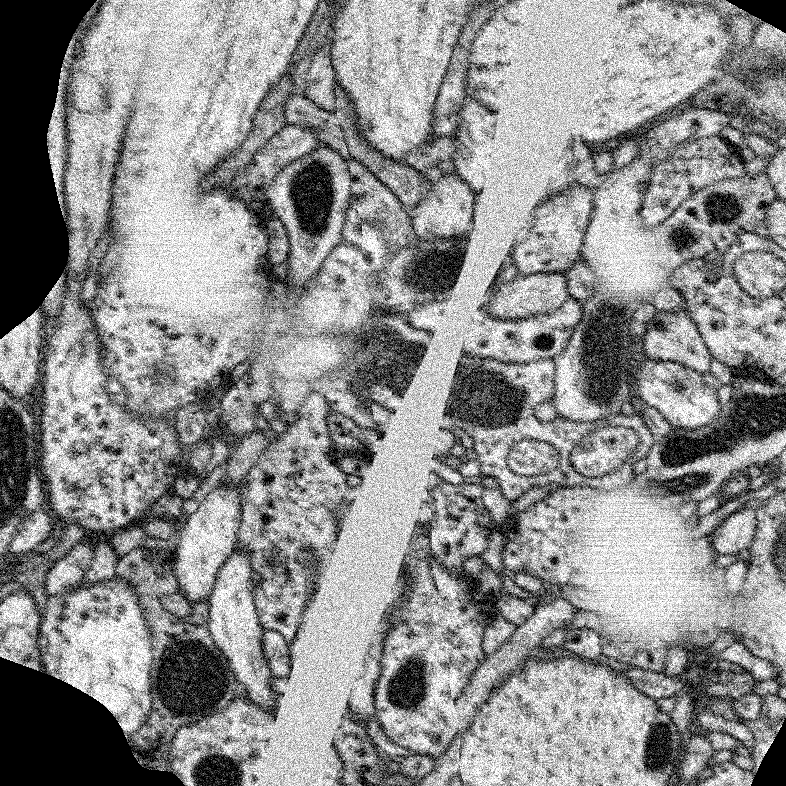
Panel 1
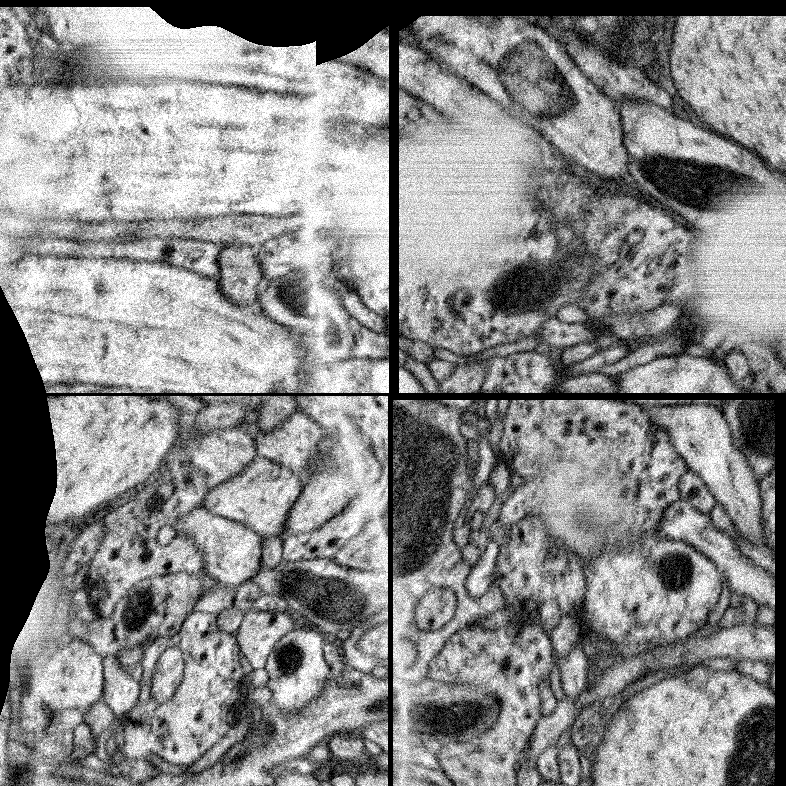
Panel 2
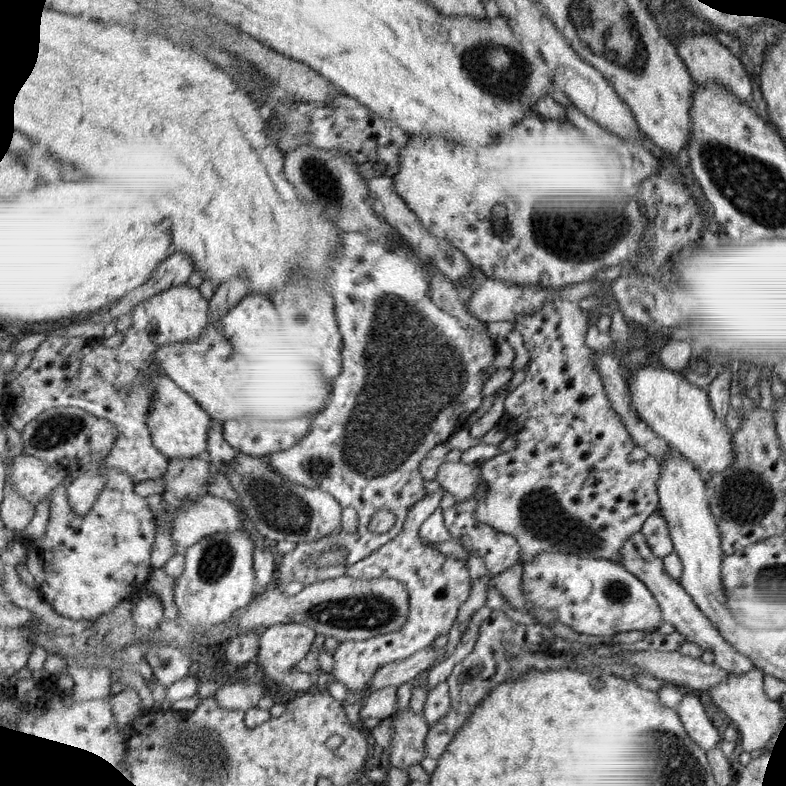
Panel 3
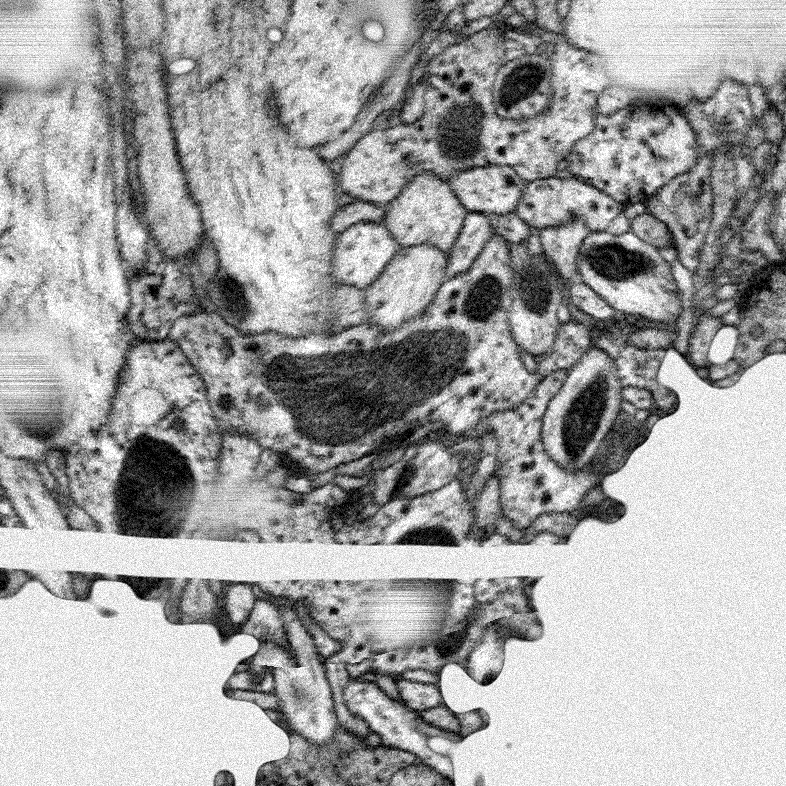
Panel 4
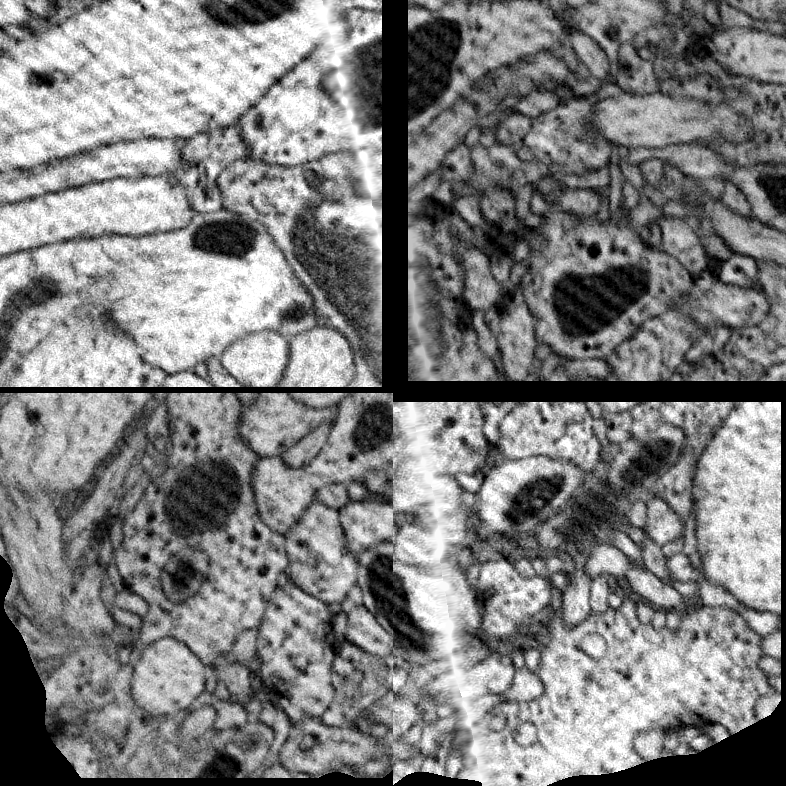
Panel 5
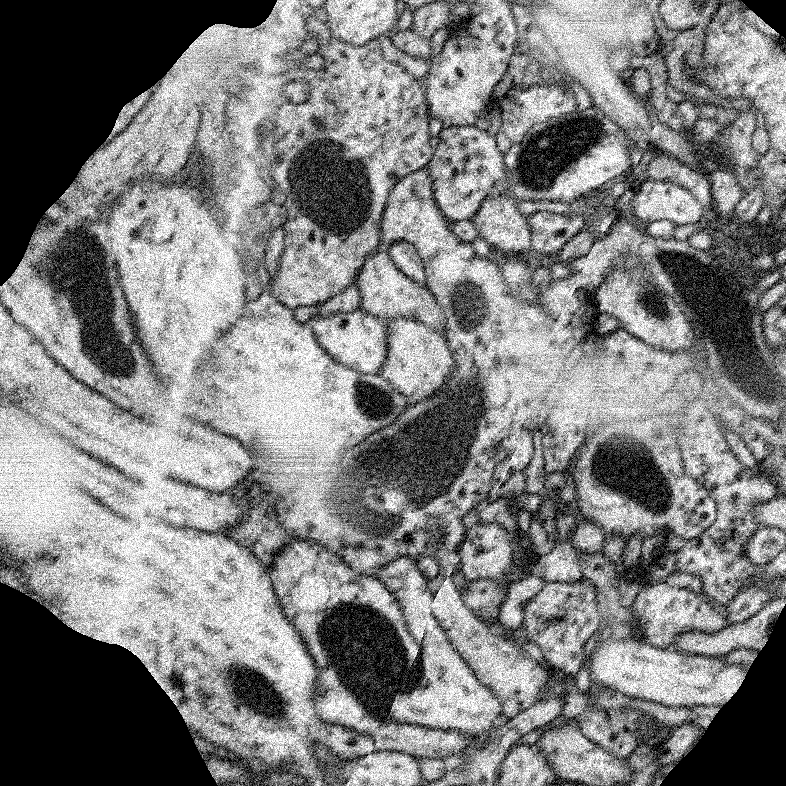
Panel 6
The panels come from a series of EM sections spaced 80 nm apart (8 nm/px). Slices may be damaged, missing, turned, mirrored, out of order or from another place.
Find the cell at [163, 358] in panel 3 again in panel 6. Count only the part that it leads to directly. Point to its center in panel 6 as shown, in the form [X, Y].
[386, 292]

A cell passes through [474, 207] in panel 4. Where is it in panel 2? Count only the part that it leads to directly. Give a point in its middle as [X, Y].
[233, 554]

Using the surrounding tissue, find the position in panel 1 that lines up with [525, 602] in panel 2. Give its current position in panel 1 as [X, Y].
[485, 536]

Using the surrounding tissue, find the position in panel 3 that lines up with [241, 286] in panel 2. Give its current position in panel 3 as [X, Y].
[271, 134]

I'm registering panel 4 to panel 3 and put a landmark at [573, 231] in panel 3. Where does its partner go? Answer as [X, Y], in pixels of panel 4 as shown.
[162, 489]

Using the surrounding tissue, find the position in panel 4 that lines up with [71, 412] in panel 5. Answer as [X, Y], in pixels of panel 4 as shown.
[329, 52]

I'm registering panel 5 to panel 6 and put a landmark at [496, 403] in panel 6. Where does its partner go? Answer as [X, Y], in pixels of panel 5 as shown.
[446, 356]

